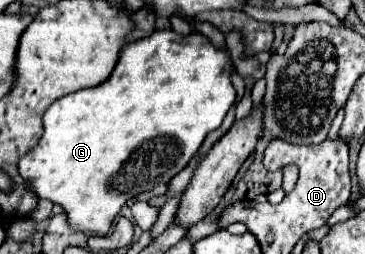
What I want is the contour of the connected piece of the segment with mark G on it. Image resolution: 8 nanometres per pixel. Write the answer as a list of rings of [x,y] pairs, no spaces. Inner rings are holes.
[[[161,29],[145,39],[127,43],[107,81],[69,93],[45,111],[41,141],[33,153],[21,157],[19,173],[37,195],[65,209],[73,229],[105,235],[127,199],[151,191],[157,185],[167,185],[187,167],[205,137],[223,123],[237,99],[237,91],[231,83],[233,69],[231,51],[227,47],[215,47],[205,35],[195,31],[179,35],[173,29]]]

